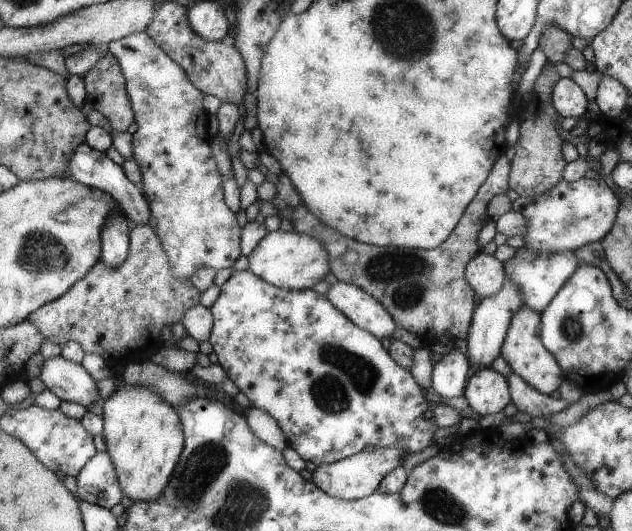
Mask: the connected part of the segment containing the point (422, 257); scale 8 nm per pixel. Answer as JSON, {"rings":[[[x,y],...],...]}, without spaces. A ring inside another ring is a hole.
{"rings":[[[500,155],[489,176],[478,187],[473,202],[466,207],[460,222],[454,227],[452,234],[440,243],[440,246],[430,250],[396,249],[396,247],[374,247],[358,243],[340,235],[338,231],[320,223],[314,215],[302,205],[298,193],[290,179],[283,172],[272,177],[275,194],[269,201],[276,209],[276,216],[280,219],[286,217],[292,223],[293,232],[304,233],[314,237],[329,255],[329,272],[336,280],[353,284],[372,296],[374,300],[389,312],[394,320],[395,327],[416,335],[420,339],[422,348],[429,348],[438,342],[441,335],[450,339],[466,339],[470,323],[472,322],[472,309],[474,309],[474,294],[470,285],[464,281],[464,267],[480,252],[477,245],[477,236],[480,229],[489,221],[486,211],[489,203],[498,194],[506,194],[509,190],[509,172],[512,162],[506,155]],[[346,250],[356,252],[356,261],[344,263],[342,255]]]}

